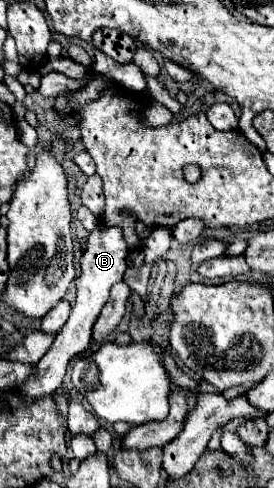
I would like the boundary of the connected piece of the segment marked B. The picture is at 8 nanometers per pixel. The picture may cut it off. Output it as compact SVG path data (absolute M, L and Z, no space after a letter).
M97 225L95 231L91 231L89 235L89 245L81 255L81 275L77 279L77 301L71 309L71 315L65 323L65 327L57 333L53 345L49 347L49 351L35 363L33 373L23 381L23 385L19 385L21 397L27 403L33 403L45 395L51 395L55 389L61 387L65 371L67 371L67 363L75 357L81 355L89 343L91 343L91 331L93 325L103 309L103 305L107 303L109 297L109 289L111 285L119 283L123 279L123 273L127 269L125 265L127 259L127 245L123 241L121 229L119 227L101 227Z

